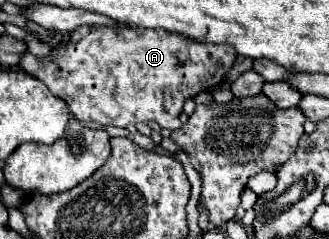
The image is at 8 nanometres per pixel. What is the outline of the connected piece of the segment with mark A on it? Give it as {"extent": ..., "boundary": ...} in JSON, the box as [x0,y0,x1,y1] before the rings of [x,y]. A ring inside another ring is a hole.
{"extent":[22,26,236,130],"boundary":[[[80,26],[78,30],[74,30],[72,32],[72,38],[70,38],[70,42],[68,42],[68,46],[62,46],[62,48],[58,48],[58,50],[52,50],[46,58],[36,58],[36,56],[32,56],[30,52],[26,52],[24,56],[22,56],[22,70],[24,72],[28,72],[30,76],[36,76],[36,78],[40,78],[50,90],[52,90],[52,94],[56,94],[56,96],[60,96],[60,98],[64,98],[66,102],[68,102],[68,108],[70,108],[70,112],[74,114],[74,118],[78,118],[80,122],[84,122],[84,124],[96,124],[96,126],[100,126],[100,128],[104,128],[104,126],[118,126],[118,128],[126,128],[126,126],[130,126],[130,124],[138,124],[138,122],[158,122],[162,128],[166,128],[166,130],[178,130],[180,126],[182,126],[182,122],[178,120],[178,116],[182,114],[182,106],[184,106],[184,102],[186,102],[186,98],[194,98],[196,94],[200,94],[200,92],[204,92],[204,90],[212,90],[214,86],[218,86],[220,82],[224,82],[224,78],[226,78],[226,74],[228,74],[228,70],[232,68],[232,64],[234,64],[234,60],[236,60],[236,50],[232,48],[232,46],[228,46],[228,44],[212,44],[212,46],[208,46],[208,44],[200,44],[200,42],[192,42],[190,38],[184,38],[182,34],[172,34],[172,32],[168,32],[168,30],[148,30],[148,28],[132,28],[132,26]]]}

